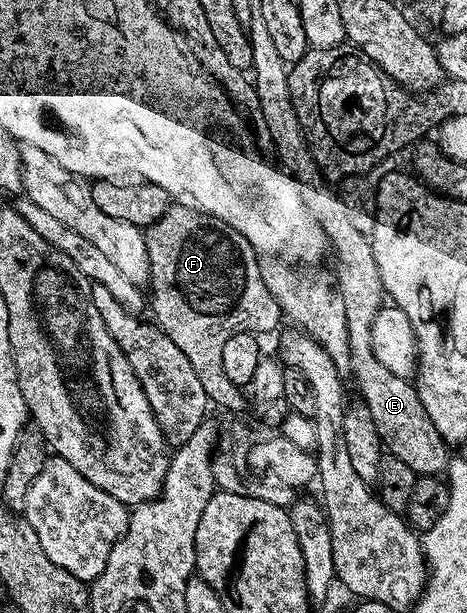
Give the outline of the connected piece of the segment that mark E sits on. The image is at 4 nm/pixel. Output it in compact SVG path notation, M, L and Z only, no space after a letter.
M256 31L250 34L250 39L253 84L257 91L257 99L261 103L261 115L267 128L266 136L271 137L271 145L275 148L274 156L278 164L290 173L292 179L299 185L305 207L309 207L309 211L323 228L330 252L332 254L335 252L335 257L339 260L337 278L341 296L345 301L349 353L352 356L351 375L356 379L357 387L361 391L362 404L368 407L382 446L389 453L397 456L397 459L404 460L416 476L442 476L447 472L451 451L441 439L441 435L438 435L433 421L429 419L419 392L408 378L393 374L393 371L389 371L377 360L377 355L373 355L373 319L385 304L385 294L381 275L377 272L377 261L373 259L368 234L353 227L345 203L341 203L338 192L323 176L322 170L310 153L306 135L302 131L301 123L298 122L297 112L294 111L293 99L290 98L287 78L289 66L281 59L281 54L273 44L273 38L265 32Z

